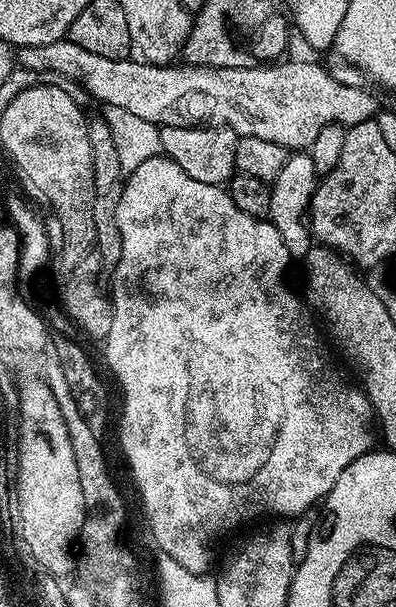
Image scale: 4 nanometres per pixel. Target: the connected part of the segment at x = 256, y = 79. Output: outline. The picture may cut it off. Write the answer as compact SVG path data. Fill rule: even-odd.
M69 37L52 41L51 44L36 45L35 47L19 47L16 51L16 59L23 68L28 70L34 70L37 73L51 71L54 75L63 75L64 80L73 81L81 85L91 100L93 98L99 99L102 105L106 107L128 109L128 113L133 113L135 117L144 117L144 121L148 121L149 123L156 123L162 127L228 126L240 137L247 135L248 137L260 137L263 141L276 141L276 145L287 149L308 149L312 145L312 141L316 141L316 136L320 134L320 129L324 129L324 125L340 123L343 127L348 128L357 123L362 123L366 119L374 119L380 110L377 97L372 92L366 91L367 88L365 86L353 87L352 85L344 85L340 81L336 81L336 77L332 77L325 66L321 67L318 63L282 63L286 61L278 61L280 63L276 64L275 67L253 67L253 65L244 67L195 67L193 65L181 65L182 67L178 67L179 65L159 65L145 61L133 63L133 58L130 57L109 59L108 57L99 57L97 53L88 53L88 49L80 49L80 45L76 45Z

